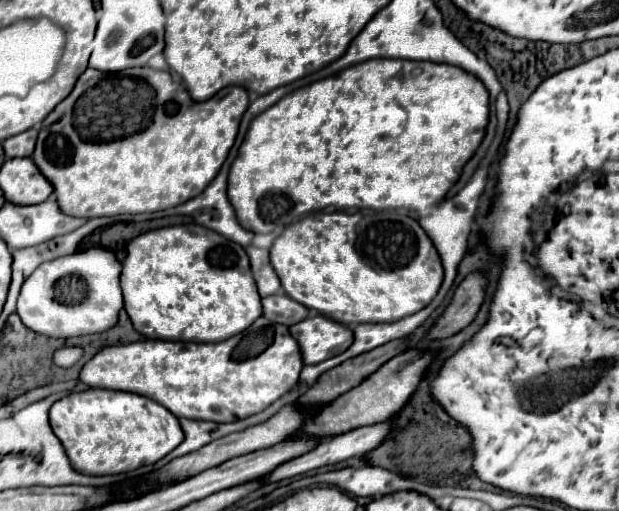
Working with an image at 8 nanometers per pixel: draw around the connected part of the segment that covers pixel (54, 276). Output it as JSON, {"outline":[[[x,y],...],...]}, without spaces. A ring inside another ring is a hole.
{"outline":[[[90,248],[86,252],[76,252],[72,256],[56,258],[52,262],[40,264],[30,278],[26,278],[18,296],[18,316],[22,322],[38,334],[70,338],[82,334],[104,332],[118,322],[118,312],[122,310],[122,290],[120,290],[120,262],[116,256],[104,248]]]}

